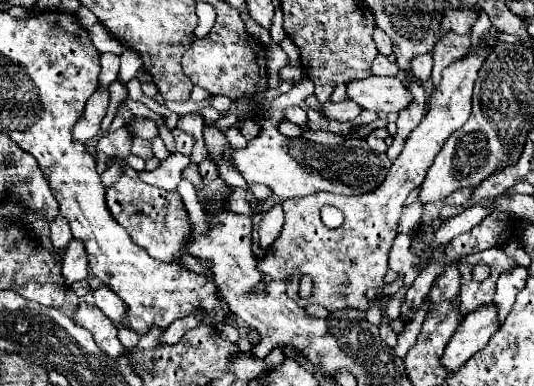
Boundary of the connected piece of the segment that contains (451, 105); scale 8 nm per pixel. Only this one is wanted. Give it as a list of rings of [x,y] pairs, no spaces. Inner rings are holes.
[[[490,27],[490,33],[482,37],[482,43],[476,49],[472,49],[460,61],[450,63],[442,71],[442,81],[434,89],[434,95],[430,95],[428,111],[422,123],[410,133],[400,157],[390,167],[386,181],[374,193],[362,197],[316,193],[302,199],[282,201],[282,209],[286,217],[284,229],[280,237],[270,245],[270,249],[266,249],[264,257],[258,261],[258,269],[268,277],[272,277],[274,281],[290,279],[290,283],[286,285],[286,293],[298,305],[304,307],[310,303],[318,303],[328,311],[338,311],[346,307],[354,307],[362,311],[368,309],[368,301],[364,293],[368,289],[380,289],[384,285],[384,275],[388,271],[388,253],[396,237],[402,205],[408,193],[422,185],[426,171],[430,169],[434,157],[438,155],[438,149],[442,149],[446,139],[468,121],[472,109],[474,81],[490,49],[498,43],[498,35],[500,29]],[[324,205],[334,205],[344,213],[344,223],[338,229],[328,229],[322,223],[320,209]],[[304,273],[312,277],[312,293],[306,299],[298,295],[298,283]]]

